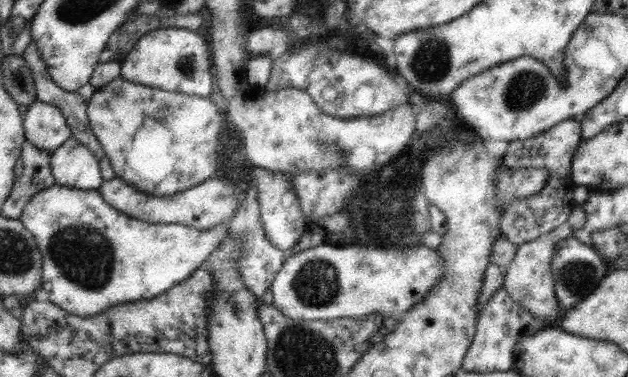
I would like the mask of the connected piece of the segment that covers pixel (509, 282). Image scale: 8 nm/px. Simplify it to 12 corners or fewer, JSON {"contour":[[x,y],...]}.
{"contour":[[569,224],[518,246],[504,289],[544,327],[559,302],[551,260]]}

